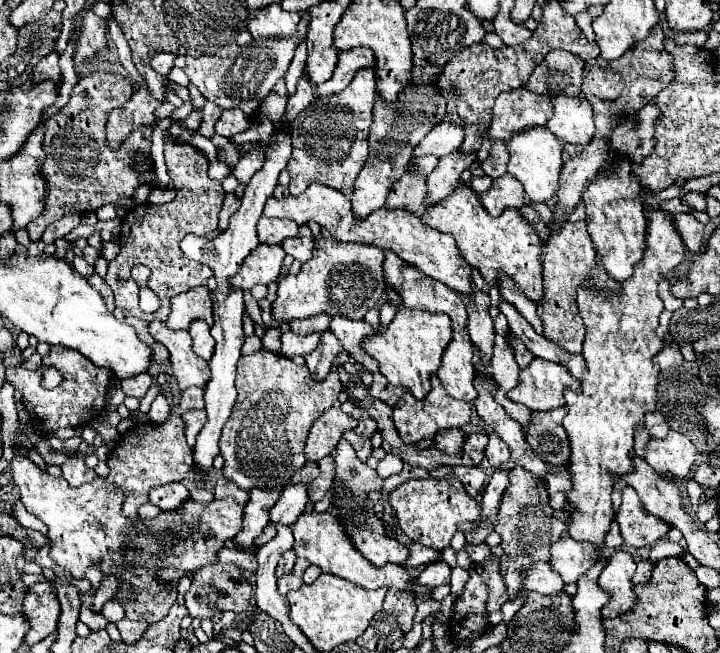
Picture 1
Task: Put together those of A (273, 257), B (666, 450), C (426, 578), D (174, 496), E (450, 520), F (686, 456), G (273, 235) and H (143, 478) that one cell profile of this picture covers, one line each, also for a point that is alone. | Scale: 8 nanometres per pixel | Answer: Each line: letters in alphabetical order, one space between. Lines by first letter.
A
B F
C
D
E
G
H

